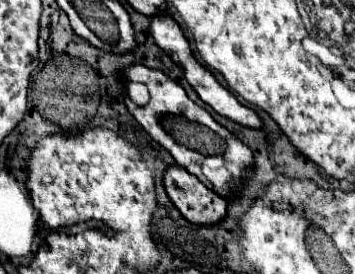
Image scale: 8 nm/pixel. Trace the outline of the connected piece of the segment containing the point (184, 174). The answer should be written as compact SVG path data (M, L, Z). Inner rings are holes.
M178 164L166 168L164 188L180 214L194 224L216 224L226 214L226 200Z

